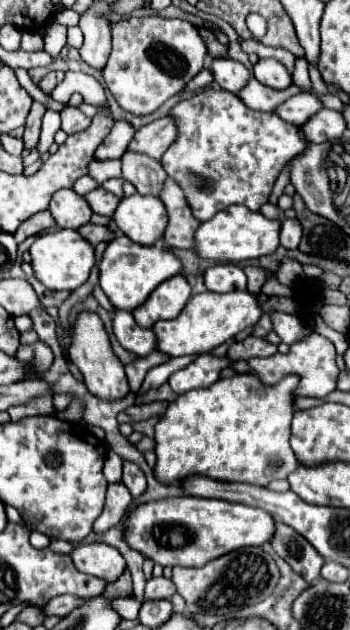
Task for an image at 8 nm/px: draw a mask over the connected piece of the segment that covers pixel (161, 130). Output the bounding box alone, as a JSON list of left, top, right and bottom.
[129,116,177,160]

